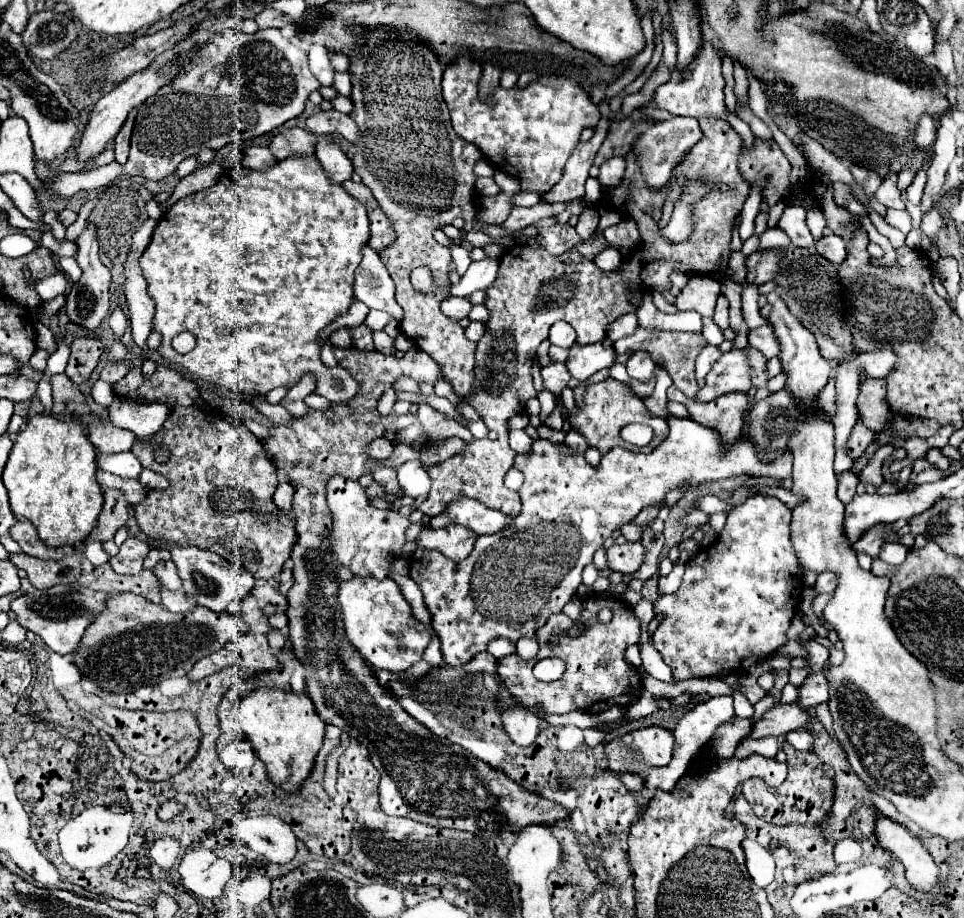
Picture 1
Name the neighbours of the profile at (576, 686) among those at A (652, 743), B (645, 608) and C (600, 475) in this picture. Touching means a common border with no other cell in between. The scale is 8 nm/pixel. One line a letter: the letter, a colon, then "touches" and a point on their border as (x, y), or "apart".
A: apart
B: touches (638, 624)
C: touches (546, 621)

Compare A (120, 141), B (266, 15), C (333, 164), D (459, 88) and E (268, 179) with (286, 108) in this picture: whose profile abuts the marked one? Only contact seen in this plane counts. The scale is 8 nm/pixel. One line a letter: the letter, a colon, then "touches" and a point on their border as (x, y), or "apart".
A: touches (129, 142)
B: touches (269, 28)
C: apart
D: apart
E: apart

